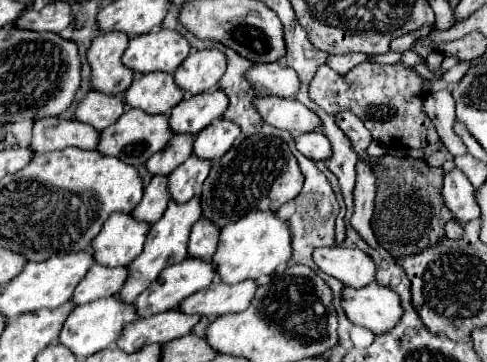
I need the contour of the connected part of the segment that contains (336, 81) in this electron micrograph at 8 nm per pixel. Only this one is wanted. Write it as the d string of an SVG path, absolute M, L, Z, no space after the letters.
M368 63L350 69L346 75L340 75L328 65L322 65L310 83L312 101L316 101L318 107L322 107L326 113L332 115L340 111L352 111L364 121L374 141L386 147L404 147L404 149L422 147L428 155L428 165L442 165L446 159L452 159L448 149L440 143L440 137L430 117L422 109L426 101L424 93L426 77L418 75L414 67L404 63L396 65L370 63L368 67L364 65Z

